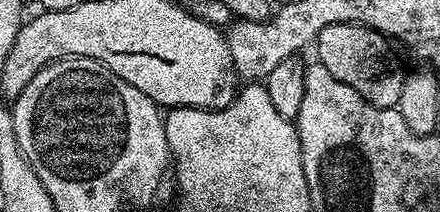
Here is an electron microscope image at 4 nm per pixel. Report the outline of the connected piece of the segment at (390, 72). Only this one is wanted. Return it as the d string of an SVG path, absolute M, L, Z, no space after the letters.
M337 23L328 25L328 29L320 29L316 40L317 47L317 62L322 63L324 69L328 69L328 73L332 73L332 77L336 77L336 81L340 81L344 85L352 85L352 89L356 89L356 93L360 93L360 97L364 97L364 101L368 101L372 105L397 107L400 101L400 89L404 89L406 71L404 66L402 67L401 57L394 52L395 44L385 35L370 27L359 27L357 23Z

